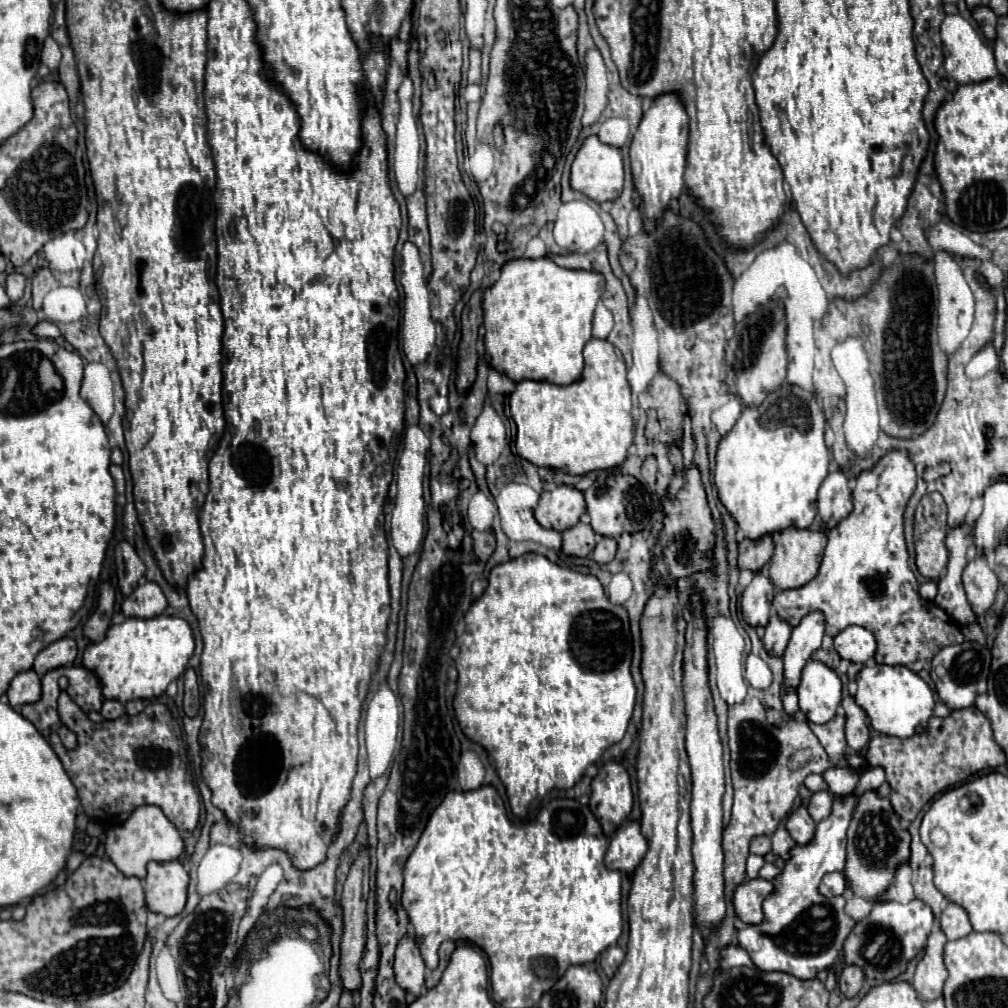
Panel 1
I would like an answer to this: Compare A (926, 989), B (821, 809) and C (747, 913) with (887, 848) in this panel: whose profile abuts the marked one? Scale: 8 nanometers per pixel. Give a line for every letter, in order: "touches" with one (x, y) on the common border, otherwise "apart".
A: apart
B: apart
C: apart

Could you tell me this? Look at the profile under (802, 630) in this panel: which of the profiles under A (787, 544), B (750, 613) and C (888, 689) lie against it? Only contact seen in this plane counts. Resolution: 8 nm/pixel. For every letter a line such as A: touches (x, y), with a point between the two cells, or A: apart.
A: apart
B: apart
C: apart

